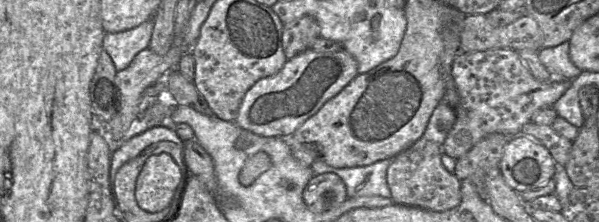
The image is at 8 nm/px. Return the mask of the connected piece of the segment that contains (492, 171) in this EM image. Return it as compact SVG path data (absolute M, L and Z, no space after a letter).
M492 133L479 141L456 161L454 175L460 180L470 180L479 196L488 202L486 184L500 171L500 162L509 137Z

